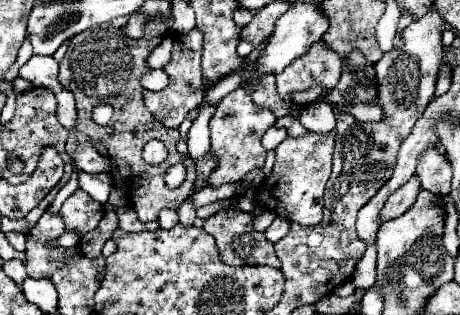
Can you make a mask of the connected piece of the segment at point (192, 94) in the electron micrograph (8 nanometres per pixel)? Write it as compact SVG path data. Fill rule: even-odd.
M198 29L188 31L186 35L178 35L172 47L172 59L168 61L168 65L164 67L166 75L170 77L170 83L166 89L158 91L158 93L144 93L144 103L150 109L150 113L154 115L156 121L160 121L164 127L178 127L188 111L200 107L200 103L204 101L204 83L200 77L200 57L202 57L202 45L204 45L204 35Z

